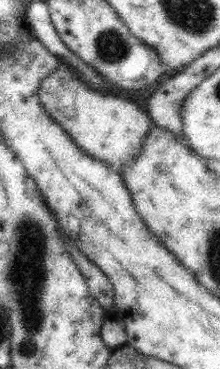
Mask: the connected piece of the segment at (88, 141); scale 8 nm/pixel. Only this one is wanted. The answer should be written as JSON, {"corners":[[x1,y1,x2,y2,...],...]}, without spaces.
{"corners":[[65,61,39,86,39,101,48,116,59,123,69,138,91,157,104,161,116,171,122,170,142,150,142,145,155,124,148,111,122,96,99,94,87,86]]}

